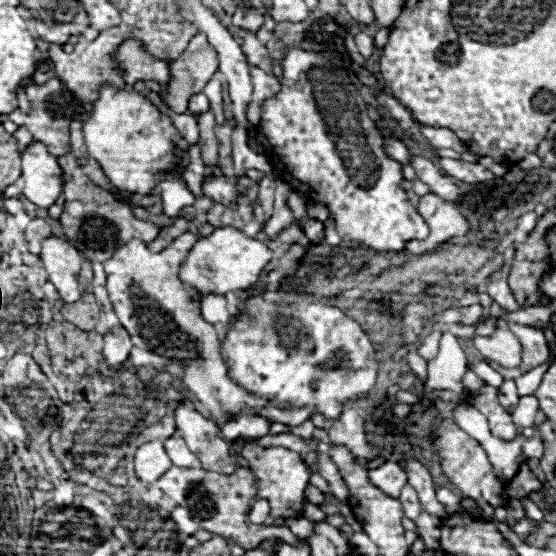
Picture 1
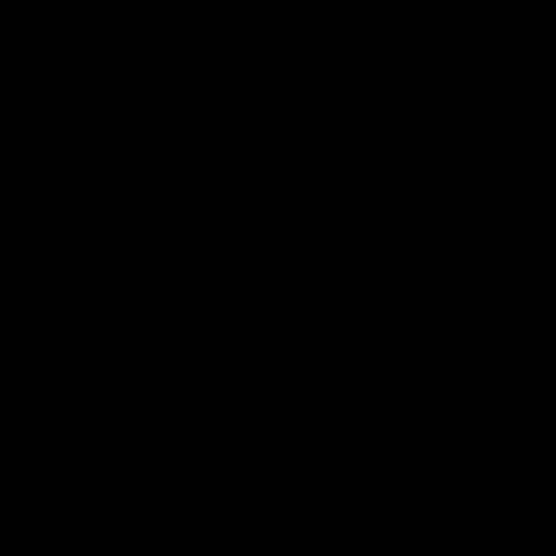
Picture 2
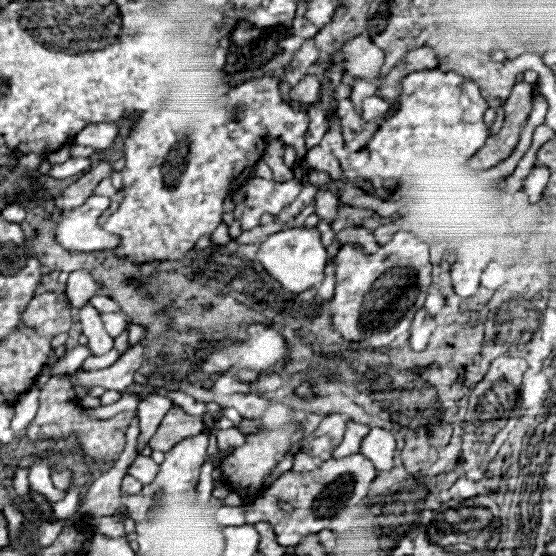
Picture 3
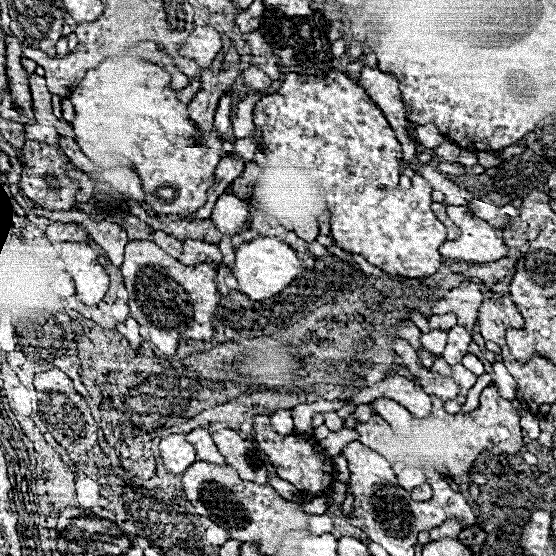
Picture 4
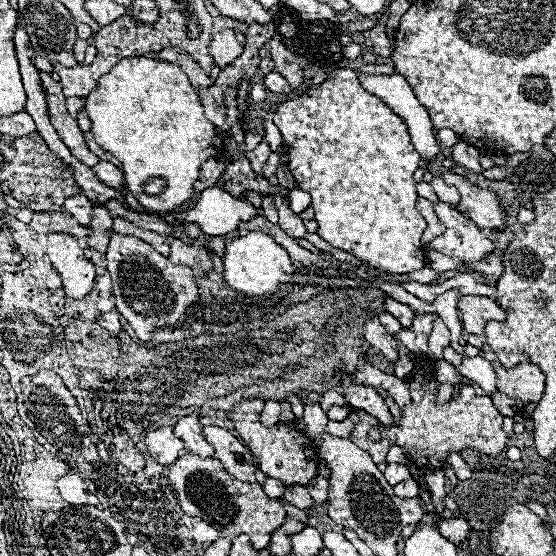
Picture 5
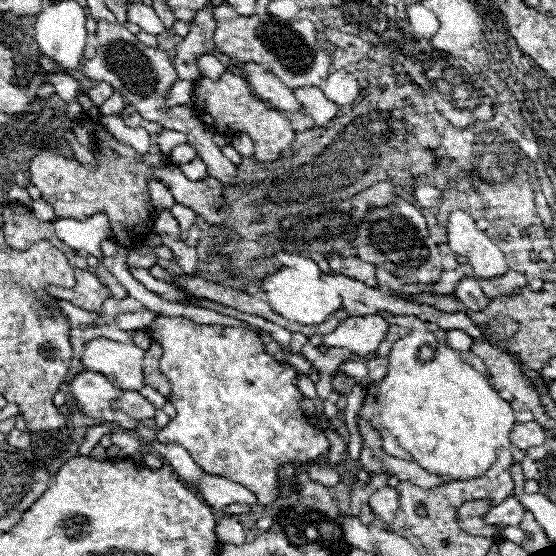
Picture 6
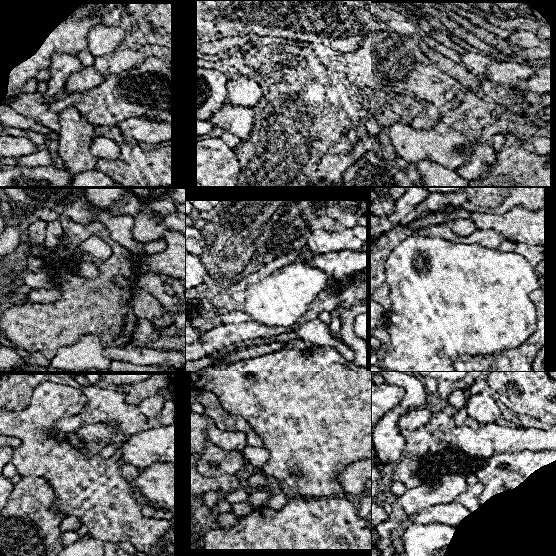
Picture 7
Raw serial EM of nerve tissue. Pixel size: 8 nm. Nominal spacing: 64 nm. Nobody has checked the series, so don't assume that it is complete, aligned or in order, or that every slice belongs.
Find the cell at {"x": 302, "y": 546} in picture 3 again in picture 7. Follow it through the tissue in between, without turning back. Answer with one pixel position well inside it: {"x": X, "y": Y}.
{"x": 89, "y": 78}

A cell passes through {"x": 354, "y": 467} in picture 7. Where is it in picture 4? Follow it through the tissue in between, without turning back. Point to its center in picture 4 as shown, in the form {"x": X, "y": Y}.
{"x": 383, "y": 89}

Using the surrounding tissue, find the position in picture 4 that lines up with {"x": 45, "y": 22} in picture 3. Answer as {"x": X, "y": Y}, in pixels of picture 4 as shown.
{"x": 512, "y": 13}

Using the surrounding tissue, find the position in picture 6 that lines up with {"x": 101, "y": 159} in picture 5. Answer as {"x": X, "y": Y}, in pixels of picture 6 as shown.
{"x": 466, "y": 351}

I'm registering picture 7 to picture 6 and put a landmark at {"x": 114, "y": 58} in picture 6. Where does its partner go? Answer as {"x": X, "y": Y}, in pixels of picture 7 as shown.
{"x": 29, "y": 194}

